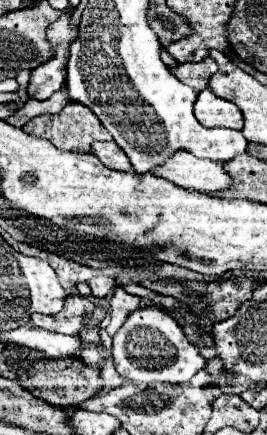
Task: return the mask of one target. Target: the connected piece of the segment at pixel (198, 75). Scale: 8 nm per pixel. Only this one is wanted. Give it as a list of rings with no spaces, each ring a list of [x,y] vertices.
[[[206,56],[206,60],[194,64],[176,64],[176,68],[170,68],[170,72],[194,92],[202,92],[208,87],[210,76],[217,72],[217,64],[210,56]]]

